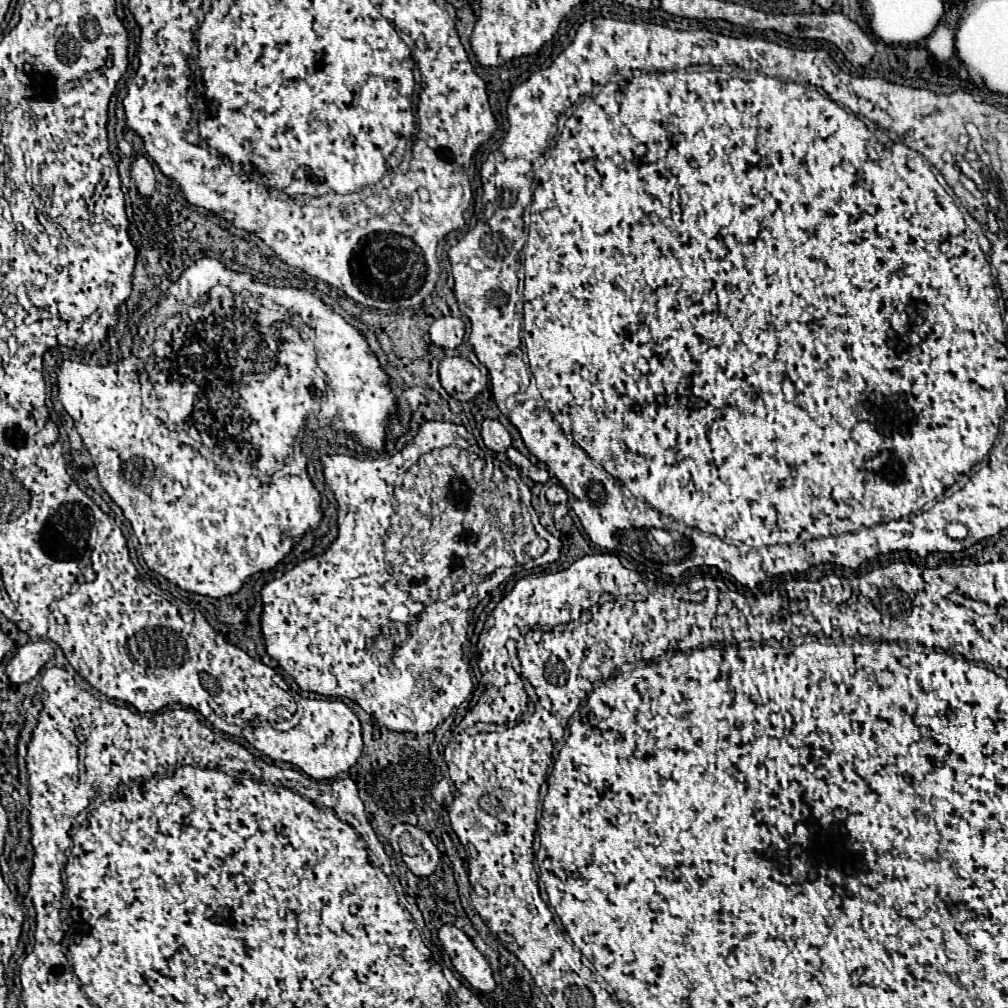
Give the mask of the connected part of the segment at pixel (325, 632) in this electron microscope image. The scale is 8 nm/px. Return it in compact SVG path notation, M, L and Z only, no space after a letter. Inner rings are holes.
M436 420L420 424L416 436L398 454L392 454L388 458L354 458L346 454L322 456L320 464L324 480L338 504L338 536L326 548L324 554L298 562L282 578L274 578L268 584L264 584L260 592L262 598L260 632L264 638L266 654L274 658L278 666L294 678L300 690L322 694L328 698L348 698L356 702L362 710L366 710L380 726L394 732L412 732L412 734L432 732L440 722L444 722L450 716L454 708L458 708L472 694L474 684L468 672L469 664L462 658L462 644L466 640L466 628L470 626L473 610L481 600L490 596L513 574L546 564L546 552L544 552L540 558L530 560L524 566L498 568L481 584L470 584L457 593L452 591L450 598L436 600L428 606L424 606L420 600L412 600L408 593L396 586L392 574L388 574L388 570L384 567L384 558L388 558L388 554L384 554L384 542L388 542L386 528L394 514L394 506L398 504L394 496L396 478L400 478L404 470L412 468L418 462L420 454L428 454L428 450L440 446L464 446L464 450L482 458L485 456L483 450L476 444L474 436L464 426ZM408 622L410 622L408 638L392 648L398 636L398 626L402 628Z

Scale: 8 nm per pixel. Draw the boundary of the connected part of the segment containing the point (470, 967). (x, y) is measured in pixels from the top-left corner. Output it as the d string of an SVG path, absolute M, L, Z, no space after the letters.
M442 926L438 932L438 938L442 940L452 966L470 982L470 986L478 992L492 992L494 990L494 978L492 968L488 960L476 950L472 940L458 930L456 926Z

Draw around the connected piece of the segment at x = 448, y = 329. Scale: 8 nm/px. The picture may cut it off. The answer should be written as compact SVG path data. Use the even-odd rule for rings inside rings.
M442 316L430 326L428 334L430 334L432 344L436 344L436 346L456 348L464 340L464 322L454 316Z

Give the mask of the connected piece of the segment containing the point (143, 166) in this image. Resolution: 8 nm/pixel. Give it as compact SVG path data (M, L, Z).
M136 156L136 162L132 164L132 180L136 182L136 188L140 196L150 198L154 194L154 170L146 156Z

